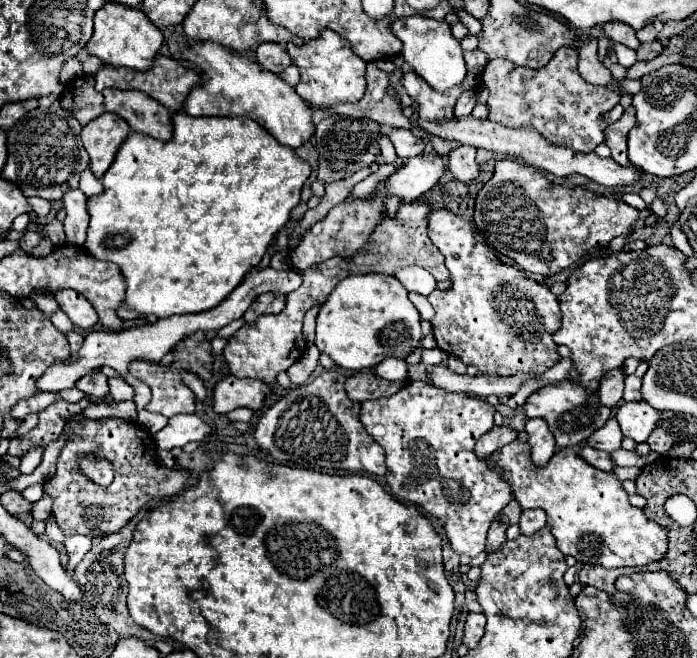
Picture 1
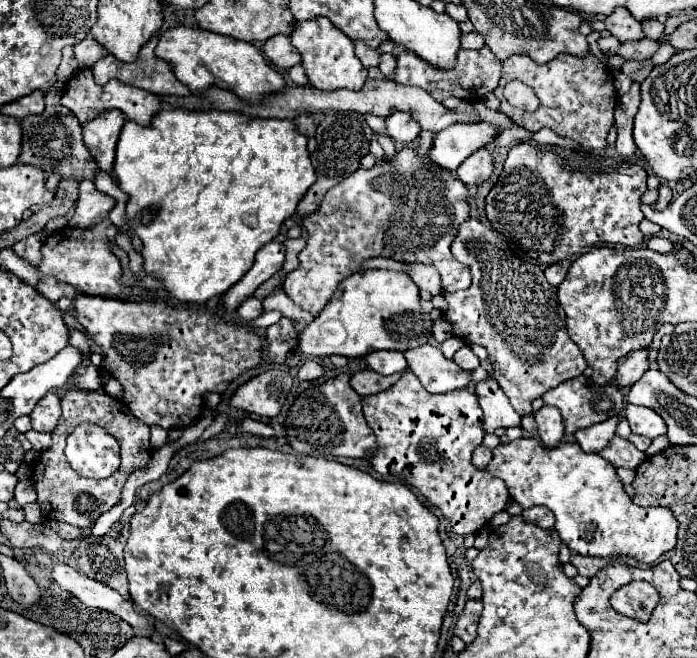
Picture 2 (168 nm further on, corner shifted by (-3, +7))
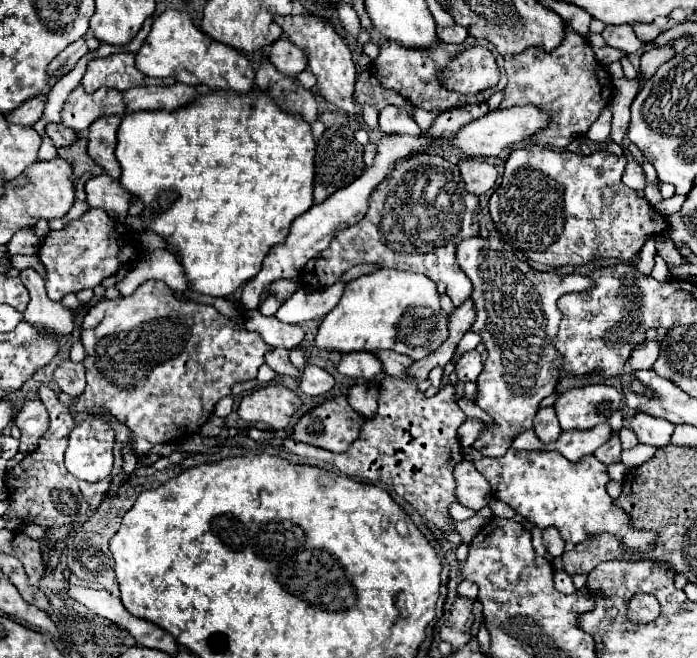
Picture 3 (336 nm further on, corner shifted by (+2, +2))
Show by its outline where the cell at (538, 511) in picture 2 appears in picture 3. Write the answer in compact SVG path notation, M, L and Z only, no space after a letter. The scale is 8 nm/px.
M550 527L550 529L542 531L542 533L544 533L544 535L542 535L542 543L544 543L544 547L548 549L548 553L550 553L552 557L560 557L560 555L564 553L564 541L562 541L560 533L558 533L554 527Z

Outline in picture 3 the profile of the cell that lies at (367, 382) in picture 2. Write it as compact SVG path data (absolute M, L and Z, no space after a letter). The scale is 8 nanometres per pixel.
M356 383L348 389L348 403L362 415L372 417L378 405L378 387L370 383Z

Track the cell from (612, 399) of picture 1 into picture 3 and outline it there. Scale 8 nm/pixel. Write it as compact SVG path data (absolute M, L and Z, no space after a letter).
M644 341L640 343L630 357L630 369L632 371L640 371L640 369L652 369L654 361L658 359L658 351L660 351L660 343L658 341Z

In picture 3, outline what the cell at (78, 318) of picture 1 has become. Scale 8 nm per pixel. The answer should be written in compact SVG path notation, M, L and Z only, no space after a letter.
M162 281L142 283L134 295L114 301L102 299L84 317L80 341L88 353L86 365L86 389L72 403L72 413L78 419L70 433L66 449L66 469L84 481L102 481L110 475L114 465L114 431L102 419L102 413L112 413L118 421L132 429L136 453L148 453L158 443L182 443L194 437L200 427L212 417L214 405L230 395L236 383L254 381L258 367L264 363L264 353L270 345L258 333L250 333L244 327L244 319L234 321L220 315L212 305L180 303L172 297L172 289Z

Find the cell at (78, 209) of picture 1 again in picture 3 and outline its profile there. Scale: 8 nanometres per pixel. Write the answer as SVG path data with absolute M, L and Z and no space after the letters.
M98 175L86 181L86 201L90 209L108 209L106 213L114 221L122 221L126 217L130 199L132 195L108 175Z

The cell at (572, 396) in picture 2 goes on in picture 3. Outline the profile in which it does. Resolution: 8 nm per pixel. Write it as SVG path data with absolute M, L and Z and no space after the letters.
M586 385L564 391L556 403L562 431L592 429L622 407L622 393L608 385Z

